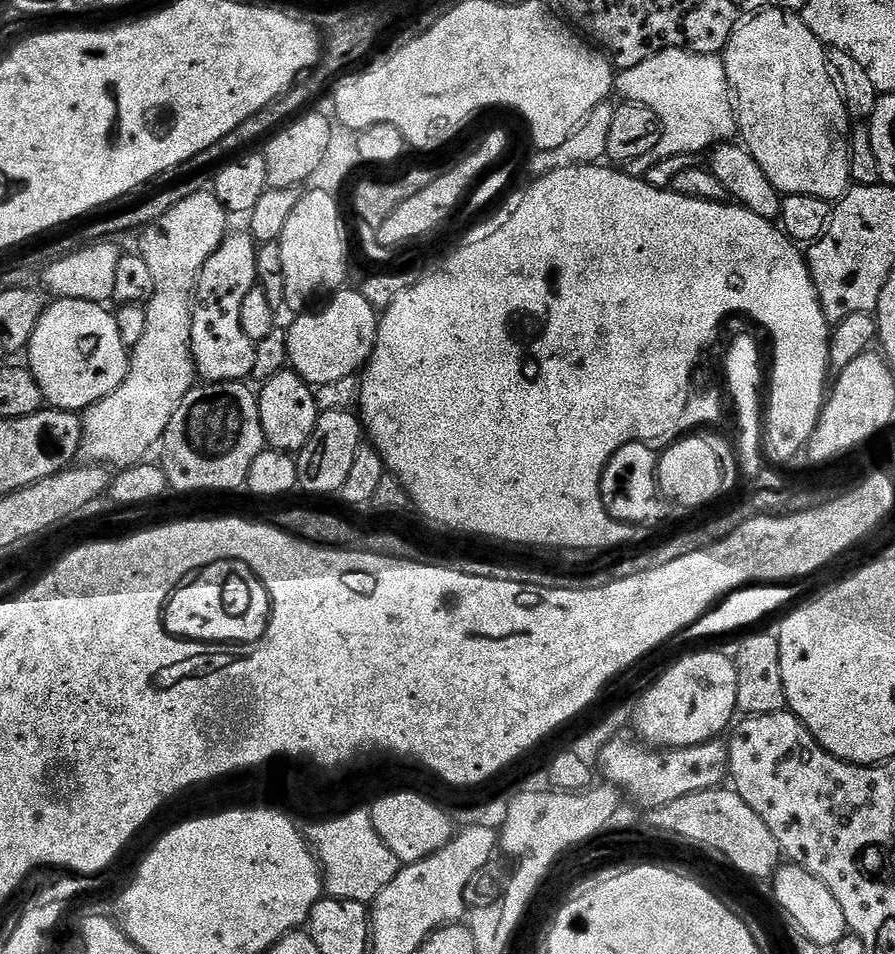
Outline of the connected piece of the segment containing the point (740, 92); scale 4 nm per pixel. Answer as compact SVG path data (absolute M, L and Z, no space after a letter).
M765 8L763 12L748 17L740 24L728 40L722 53L726 78L729 89L734 93L734 111L736 114L736 127L743 147L747 148L754 162L762 166L762 174L770 178L770 182L784 196L813 196L829 202L835 202L848 191L850 187L850 173L848 171L848 158L850 155L850 121L848 107L844 105L844 96L840 92L832 69L828 67L828 53L820 39L804 25L803 19L795 12L783 12L780 8Z

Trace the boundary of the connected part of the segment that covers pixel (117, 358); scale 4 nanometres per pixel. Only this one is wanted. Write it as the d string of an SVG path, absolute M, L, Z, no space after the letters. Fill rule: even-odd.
M56 298L38 318L26 349L26 367L38 382L47 407L80 414L122 386L128 373L130 349L122 342L122 334L118 334L115 315L108 310L94 302Z

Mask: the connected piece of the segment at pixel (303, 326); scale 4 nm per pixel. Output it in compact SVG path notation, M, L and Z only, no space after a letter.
M340 290L321 312L313 316L300 316L292 325L287 325L288 364L309 386L326 382L338 382L338 378L356 376L360 364L373 355L378 327L377 309L366 302L363 291Z

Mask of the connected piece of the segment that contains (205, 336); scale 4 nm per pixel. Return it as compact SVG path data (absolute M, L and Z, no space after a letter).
M229 231L223 242L206 258L206 262L200 271L200 277L196 283L194 293L194 303L192 306L192 329L190 338L192 339L192 361L196 367L197 377L201 381L217 384L218 382L230 382L238 380L247 381L254 370L254 350L255 343L250 338L246 338L246 330L242 330L242 302L250 290L257 287L256 279L256 250L257 243L252 239L247 231Z

